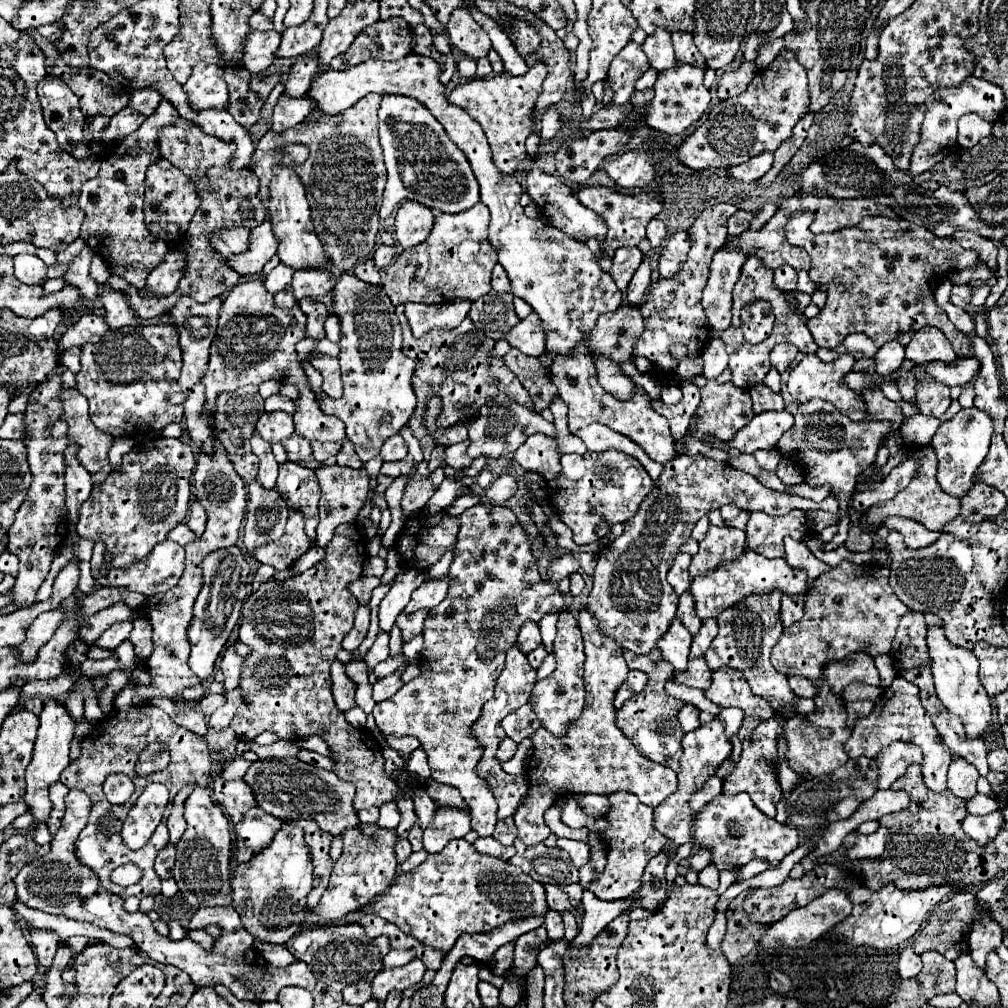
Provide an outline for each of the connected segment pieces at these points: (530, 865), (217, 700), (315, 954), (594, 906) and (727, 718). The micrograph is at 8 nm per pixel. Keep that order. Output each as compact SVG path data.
M515 839L515 857L509 859L511 865L521 867L539 883L567 885L579 881L579 869L571 863L571 857L563 849L549 849L543 843L525 845L521 839Z
M205 695L201 701L199 701L199 707L201 707L201 711L209 717L217 707L221 707L223 705L223 699L225 699L225 695Z
M357 923L303 929L287 943L287 949L299 961L305 961L319 981L325 981L335 991L343 991L343 987L357 981L371 981L383 969L383 957L379 949Z
M583 891L583 907L585 907L585 915L583 915L583 923L581 923L581 931L579 935L573 939L573 947L585 947L593 941L595 935L599 935L599 931L603 931L617 915L625 913L631 909L635 897L627 897L627 899L619 899L619 901L601 901L595 895L591 895L589 891Z
M723 709L717 717L725 723L725 735L733 737L737 733L737 729L743 725L745 713L741 709Z

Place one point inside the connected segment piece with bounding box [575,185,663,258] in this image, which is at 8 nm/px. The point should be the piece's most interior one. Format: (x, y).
(626, 216)

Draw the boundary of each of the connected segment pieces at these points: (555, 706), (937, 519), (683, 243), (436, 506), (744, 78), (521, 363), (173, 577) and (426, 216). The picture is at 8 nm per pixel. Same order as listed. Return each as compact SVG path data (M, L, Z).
M570 610L559 613L557 621L557 636L555 638L555 657L557 657L557 669L543 681L535 683L531 705L541 721L541 725L551 731L557 737L563 737L567 733L567 727L571 721L575 721L581 715L581 705L585 701L585 687L583 687L583 637L577 627L577 619Z
M914 445L913 449L908 450L909 455L911 455L913 459L917 459L917 463L919 463L917 473L913 475L911 483L909 483L903 491L899 491L891 501L885 501L885 503L881 503L881 505L871 507L865 515L867 515L869 523L875 525L875 527L879 527L879 525L883 523L883 519L887 519L889 515L899 515L899 517L913 519L913 521L925 525L929 531L941 531L941 527L943 527L945 523L953 521L955 515L959 515L959 509L961 509L961 507L959 507L959 497L947 495L947 493L939 487L937 477L935 477L935 475L937 475L937 457L935 457L933 447L929 447L929 445Z
M677 231L673 233L659 257L659 273L661 277L673 277L679 273L681 265L687 261L689 253L689 233L687 231Z
M445 479L445 481L439 485L439 489L435 491L435 495L427 501L427 505L425 505L427 513L429 513L429 515L435 515L435 513L447 509L447 507L455 501L459 489L465 489L465 485L461 485L459 479Z
M741 63L737 69L727 71L721 75L719 85L717 85L717 95L719 99L727 99L733 95L739 95L741 91L747 89L751 79L755 77L755 65L745 65Z
M511 349L503 357L503 363L517 375L521 385L529 391L537 413L549 407L551 399L557 397L557 389L549 379L549 371L537 361L537 357L529 357L529 355L523 355L521 351Z
M165 539L163 543L155 545L155 549L141 561L135 561L127 567L109 567L109 563L111 563L111 555L107 555L107 551L105 551L101 567L107 567L105 579L107 579L109 587L125 587L125 589L141 593L141 595L155 595L155 593L165 593L171 587L175 587L175 583L179 581L179 577L183 575L183 569L185 569L185 551L175 541Z
M405 201L395 215L395 237L403 249L411 249L425 241L433 227L431 209L415 201Z

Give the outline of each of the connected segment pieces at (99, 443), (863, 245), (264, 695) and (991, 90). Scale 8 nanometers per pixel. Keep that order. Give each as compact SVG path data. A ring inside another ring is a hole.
M65 389L61 395L61 419L67 423L67 443L77 445L79 463L91 473L93 483L101 483L113 469L107 459L111 443L115 441L111 435L99 431L87 413L87 399L75 389Z
M809 211L795 213L789 223L785 225L785 235L791 245L803 249L809 253L813 267L809 269L809 277L813 281L825 281L829 285L829 299L827 305L821 309L817 319L809 319L807 327L819 347L837 347L849 333L865 333L877 347L881 347L887 341L899 341L901 345L907 345L915 331L921 327L937 327L945 333L945 337L951 341L957 357L969 357L971 355L971 341L967 335L955 329L955 325L949 321L945 311L937 309L933 287L929 285L929 279L937 279L933 271L953 271L953 269L965 269L975 267L979 263L979 255L973 249L963 249L953 237L939 239L931 231L923 227L915 227L909 221L903 219L889 219L889 217L865 217L857 227L839 229L833 233L813 235L809 231L809 225L813 223L813 215Z
M353 523L339 525L335 529L331 543L327 545L327 555L321 563L285 581L269 579L243 603L239 641L249 645L251 653L245 657L245 663L241 669L241 689L245 691L245 699L231 721L231 727L235 729L239 739L255 739L263 731L273 731L279 735L279 739L285 739L285 741L301 741L307 735L319 735L327 743L331 751L331 759L337 763L333 767L335 775L339 775L339 779L343 781L355 783L357 793L355 793L353 805L357 811L367 807L381 807L393 801L395 795L399 793L397 783L387 779L383 771L385 761L379 747L371 739L371 735L351 727L345 721L345 715L337 711L331 695L329 667L335 661L337 651L341 649L343 637L351 631L355 611L359 607L357 599L349 593L347 587L351 581L361 577L361 569L367 559L365 545L367 545L365 535L359 529L355 529Z
M971 75L965 81L961 81L961 87L937 89L935 95L927 97L927 113L925 113L925 119L923 119L923 125L921 125L921 139L913 149L911 165L907 169L909 175L915 177L923 171L929 171L933 165L956 151L950 149L957 145L957 123L959 117L963 117L965 113L977 113L981 117L997 121L1005 113L1003 89L993 85L993 83L987 83L985 79L977 79L977 77Z

